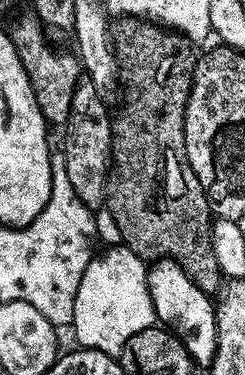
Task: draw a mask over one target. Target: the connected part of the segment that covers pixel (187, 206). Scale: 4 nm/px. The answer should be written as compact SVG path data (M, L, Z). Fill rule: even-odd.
M121 16L119 19L115 21L111 25L110 28L112 39L114 41L114 47L116 50L116 63L118 65L118 80L122 85L122 92L124 88L124 109L120 112L120 117L117 115L115 117L114 123L112 125L112 167L108 173L108 194L106 197L106 209L108 208L108 212L112 215L112 220L116 223L116 228L120 231L120 236L122 239L123 247L129 248L130 250L134 250L134 254L138 254L141 258L147 257L147 252L152 251L153 257L163 258L163 257L173 257L180 262L187 262L186 260L193 260L196 264L202 264L205 261L208 262L212 257L212 226L213 221L211 219L208 220L208 216L210 217L210 205L208 203L208 196L204 193L203 186L198 182L198 178L194 174L194 170L190 166L190 162L188 161L188 155L186 154L186 134L184 133L184 115L186 114L186 110L188 109L188 99L190 98L190 94L192 93L192 81L196 79L196 61L198 59L197 49L194 47L191 40L186 39L186 37L180 35L178 32L172 31L170 28L161 27L159 24L153 24L151 20L141 20L138 16Z

